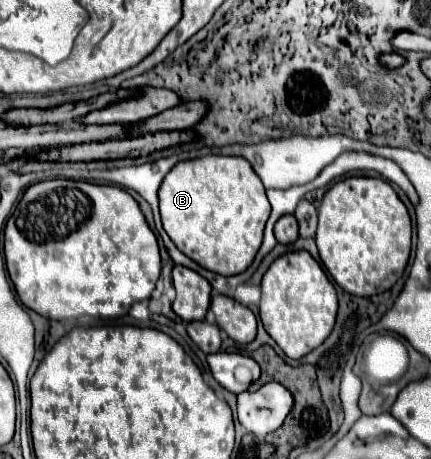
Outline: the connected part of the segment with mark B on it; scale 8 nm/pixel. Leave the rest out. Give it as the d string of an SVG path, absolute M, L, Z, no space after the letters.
M207 155L177 163L159 189L163 229L189 259L223 277L243 273L255 259L269 217L265 187L243 157Z

